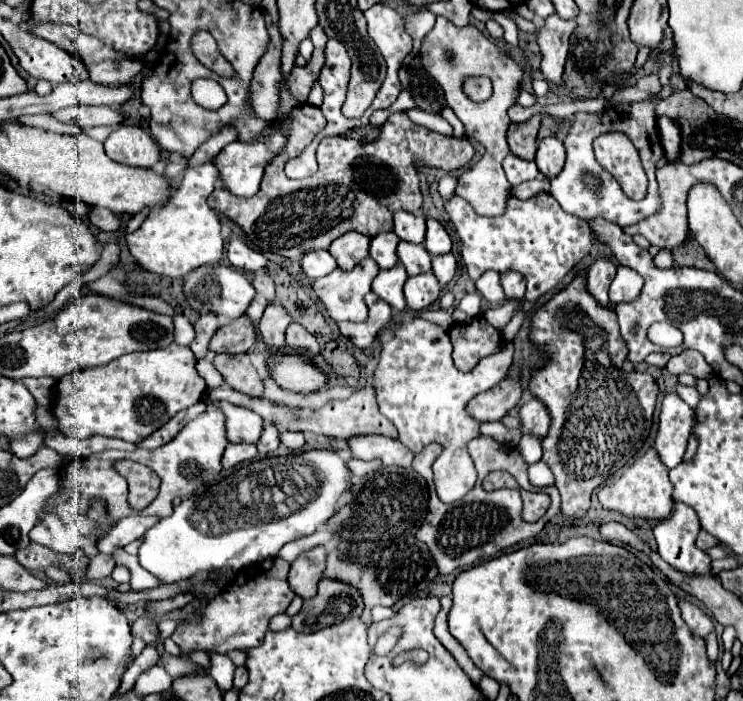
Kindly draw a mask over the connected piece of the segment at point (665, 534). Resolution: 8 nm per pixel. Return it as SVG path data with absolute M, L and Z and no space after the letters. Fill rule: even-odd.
M676 504L674 514L654 528L658 554L684 574L710 574L710 556L694 544L698 532L700 522L692 508Z

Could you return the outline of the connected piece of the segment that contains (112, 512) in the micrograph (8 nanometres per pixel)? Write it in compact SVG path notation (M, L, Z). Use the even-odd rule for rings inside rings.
M208 408L204 414L200 414L196 420L188 422L174 440L170 440L168 444L156 448L156 450L144 450L144 448L136 448L134 452L124 452L124 450L104 450L96 454L96 458L100 458L104 464L100 466L100 472L110 472L114 468L114 460L120 458L128 458L128 460L136 460L148 468L152 468L158 476L160 476L160 492L156 496L156 500L146 506L144 510L135 511L132 508L120 508L120 504L114 504L118 500L112 500L112 504L108 504L108 515L116 522L130 515L138 516L156 516L156 518L166 518L172 514L172 500L174 498L190 498L198 492L198 488L202 488L204 484L208 484L210 480L214 480L222 466L220 466L220 458L222 452L226 448L228 440L226 440L226 428L224 428L224 414L216 408Z

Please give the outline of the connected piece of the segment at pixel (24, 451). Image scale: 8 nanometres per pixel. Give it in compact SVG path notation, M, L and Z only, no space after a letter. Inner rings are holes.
M34 432L34 434L28 434L26 438L22 440L16 440L16 442L10 442L10 450L18 456L18 458L28 458L28 456L34 456L36 450L42 446L44 442L44 434L42 432Z

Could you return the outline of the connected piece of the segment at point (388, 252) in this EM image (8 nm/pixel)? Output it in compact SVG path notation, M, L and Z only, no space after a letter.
M380 232L372 238L370 242L370 256L376 260L376 264L386 270L392 268L398 262L396 256L396 246L398 246L398 236L394 232Z

